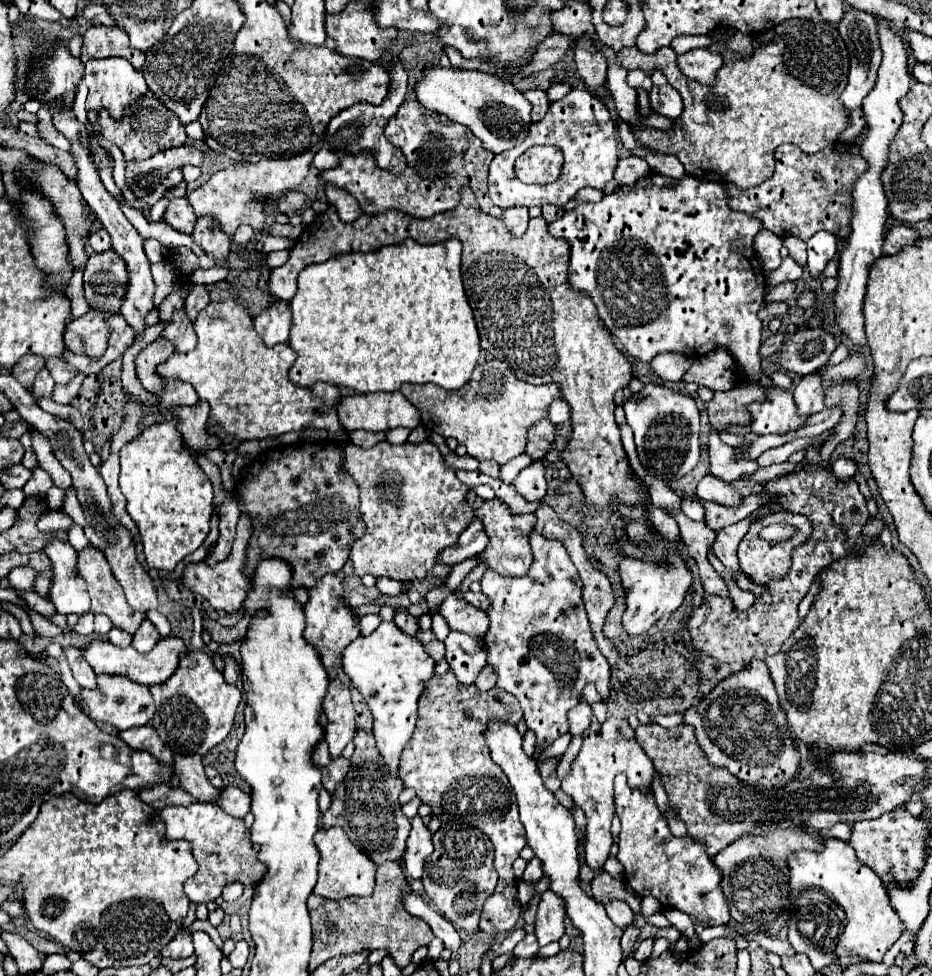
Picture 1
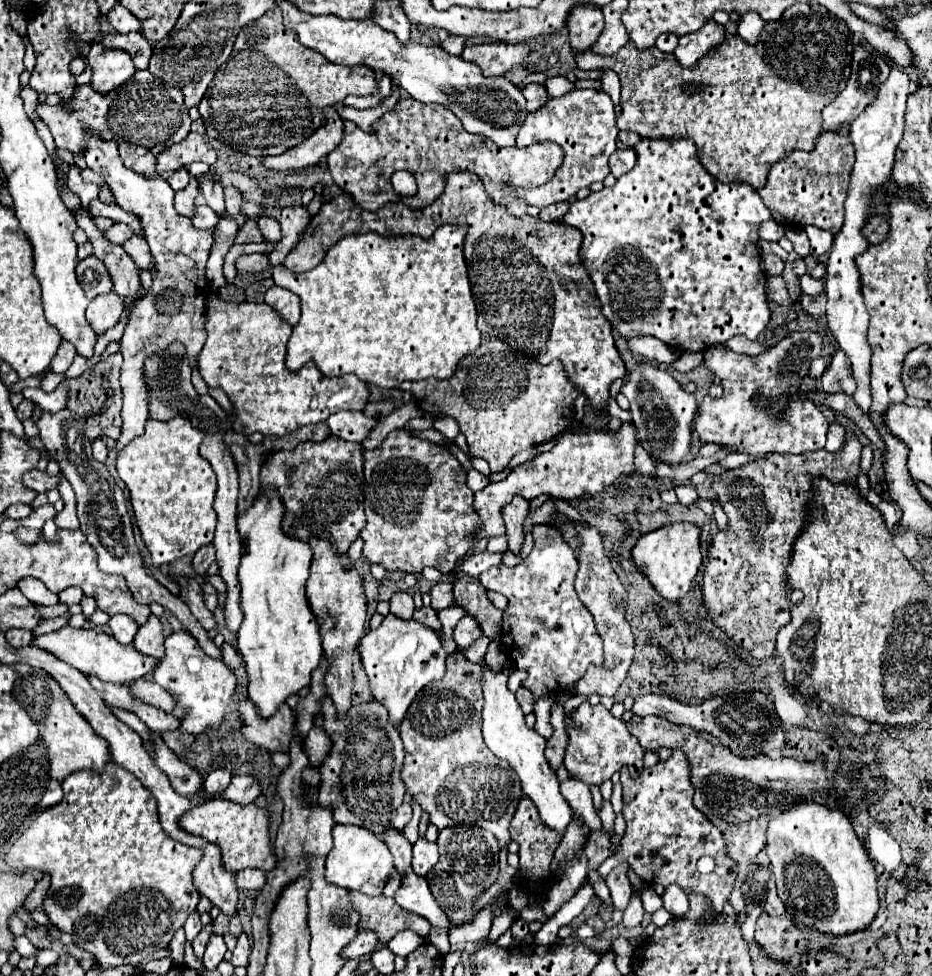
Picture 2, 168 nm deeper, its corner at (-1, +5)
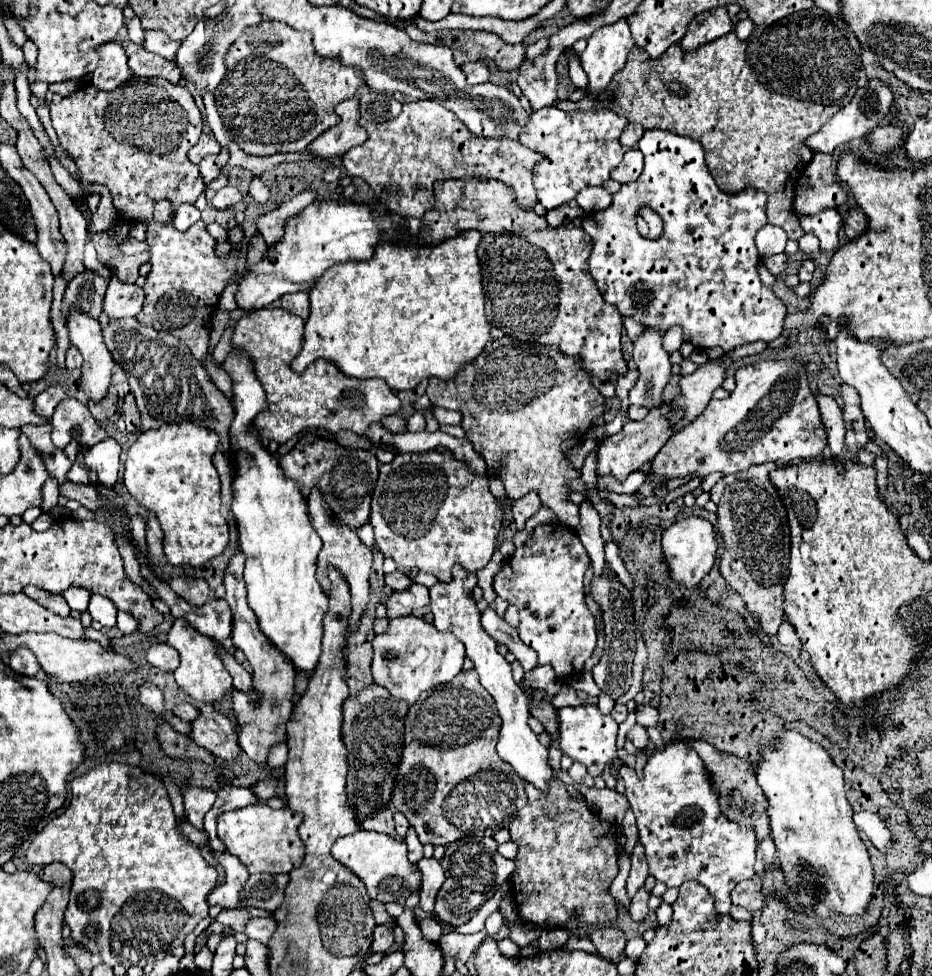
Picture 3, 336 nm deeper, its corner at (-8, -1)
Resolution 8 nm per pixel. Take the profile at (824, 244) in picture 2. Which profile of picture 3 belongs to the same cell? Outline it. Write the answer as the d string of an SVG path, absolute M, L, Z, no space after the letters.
M825 208L815 216L799 216L801 228L809 234L815 234L821 240L823 250L835 250L839 246L837 230L841 228L841 216L835 208Z

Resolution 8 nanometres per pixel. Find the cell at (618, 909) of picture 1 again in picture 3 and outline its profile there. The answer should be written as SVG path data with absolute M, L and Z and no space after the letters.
M637 842L637 846L631 852L631 874L627 878L627 894L629 898L635 896L635 892L643 886L645 878L649 876L649 866L643 856L643 846Z

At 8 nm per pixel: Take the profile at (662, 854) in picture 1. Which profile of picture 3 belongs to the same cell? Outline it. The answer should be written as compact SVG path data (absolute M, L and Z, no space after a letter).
M675 738L647 758L641 780L629 766L621 766L619 774L625 780L625 796L637 818L639 842L645 846L649 874L669 888L697 880L715 898L715 910L727 914L731 908L731 890L741 880L755 876L757 836L753 828L723 816L719 794L699 754L685 738Z

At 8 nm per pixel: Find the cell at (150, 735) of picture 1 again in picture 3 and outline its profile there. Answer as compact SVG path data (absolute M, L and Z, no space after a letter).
M183 788L183 798L185 798L185 810L187 818L195 828L203 828L203 818L205 814L213 808L215 802L215 792L203 790L203 788Z

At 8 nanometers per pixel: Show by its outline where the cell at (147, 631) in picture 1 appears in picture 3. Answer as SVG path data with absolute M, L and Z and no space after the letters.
M165 642L153 644L147 652L147 660L151 662L151 666L155 666L163 672L173 672L179 666L179 654Z

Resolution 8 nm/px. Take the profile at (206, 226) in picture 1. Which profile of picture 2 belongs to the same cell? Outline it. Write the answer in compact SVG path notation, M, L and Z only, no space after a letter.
M204 178L204 180L200 180L200 190L202 190L202 194L204 194L206 204L208 204L216 214L224 216L224 214L226 214L226 208L224 208L224 192L222 192L224 188L222 188L216 180Z

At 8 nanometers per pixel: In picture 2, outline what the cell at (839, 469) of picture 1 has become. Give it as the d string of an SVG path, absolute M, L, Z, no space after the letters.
M830 424L830 430L828 430L828 440L826 440L826 446L824 450L830 450L830 452L840 452L842 446L846 442L846 430L844 426L840 424Z

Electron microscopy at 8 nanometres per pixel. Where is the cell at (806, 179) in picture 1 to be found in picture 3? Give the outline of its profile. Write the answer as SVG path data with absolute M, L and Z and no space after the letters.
M815 154L807 166L807 178L811 184L799 188L795 196L795 210L815 214L823 208L837 208L847 202L847 192L837 182L835 160L831 154Z

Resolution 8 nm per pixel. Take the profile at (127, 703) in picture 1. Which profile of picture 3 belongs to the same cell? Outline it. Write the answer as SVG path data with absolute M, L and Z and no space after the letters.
M179 704L173 708L173 714L181 720L195 720L195 716L199 716L199 710L193 704Z

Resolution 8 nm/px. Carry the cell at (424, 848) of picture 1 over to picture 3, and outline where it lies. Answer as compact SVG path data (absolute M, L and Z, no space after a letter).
M421 858L417 862L419 870L423 872L423 886L421 886L421 900L419 900L419 908L425 910L427 914L435 914L433 912L433 904L435 904L435 896L445 880L445 874L443 874L443 868L439 864L439 860L435 858Z

